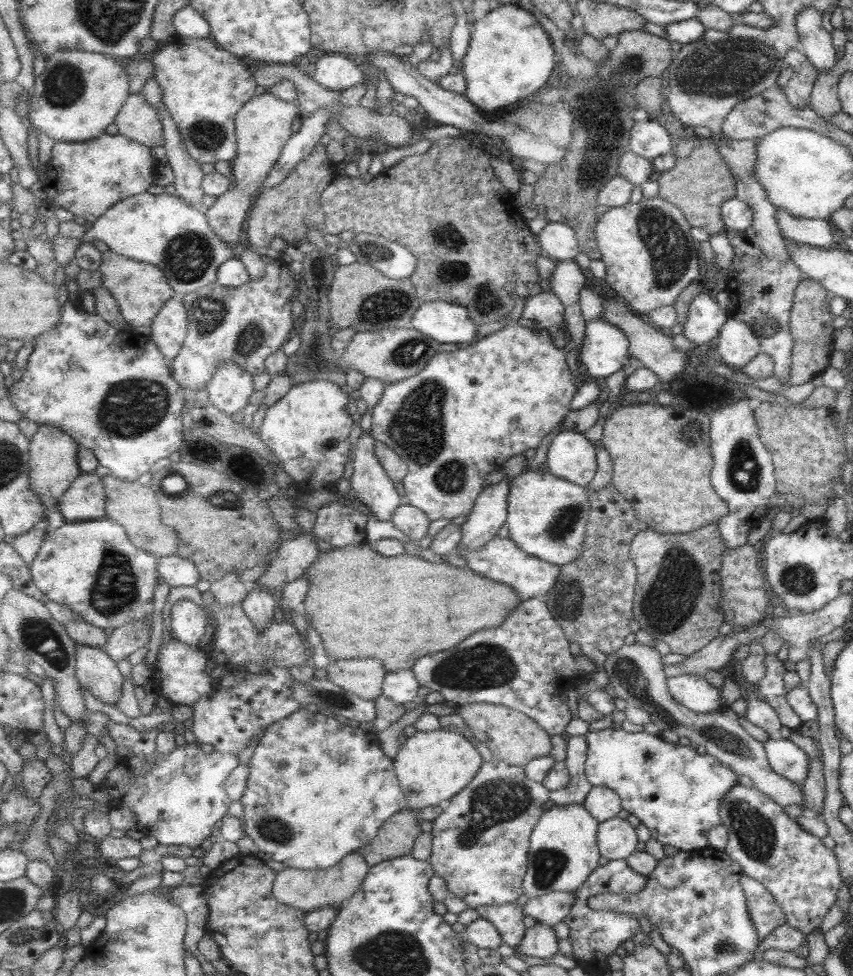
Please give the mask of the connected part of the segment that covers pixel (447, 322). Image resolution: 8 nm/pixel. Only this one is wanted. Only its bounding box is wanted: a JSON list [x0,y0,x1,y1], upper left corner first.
[412,302,478,344]

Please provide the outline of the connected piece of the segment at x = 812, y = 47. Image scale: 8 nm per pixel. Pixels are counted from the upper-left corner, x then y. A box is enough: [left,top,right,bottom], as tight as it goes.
[794,5,836,72]

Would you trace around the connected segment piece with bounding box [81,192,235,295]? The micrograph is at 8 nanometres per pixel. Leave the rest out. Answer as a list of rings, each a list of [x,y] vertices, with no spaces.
[[[144,192],[120,201],[92,223],[81,239],[85,243],[99,239],[117,254],[161,267],[178,295],[211,285],[218,279],[220,266],[235,258],[233,247],[209,225],[205,210],[190,206],[175,194]]]

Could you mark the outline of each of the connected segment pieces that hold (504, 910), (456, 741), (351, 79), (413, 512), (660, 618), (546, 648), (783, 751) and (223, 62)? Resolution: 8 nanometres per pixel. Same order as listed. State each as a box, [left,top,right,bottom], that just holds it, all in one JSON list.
[[475,903,528,950],[394,728,489,811],[313,56,365,92],[392,503,431,542],[632,525,728,656],[413,599,595,735],[763,739,808,786],[152,34,258,164]]

